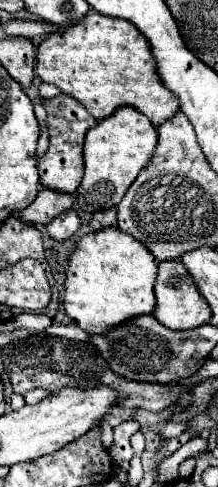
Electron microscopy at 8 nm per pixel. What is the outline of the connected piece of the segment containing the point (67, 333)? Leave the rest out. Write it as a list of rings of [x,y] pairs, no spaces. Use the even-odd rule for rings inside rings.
[[[71,324],[67,326],[55,326],[51,325],[46,329],[46,334],[49,336],[59,336],[68,339],[73,339],[74,341],[89,342],[88,334],[83,331],[79,326]]]

